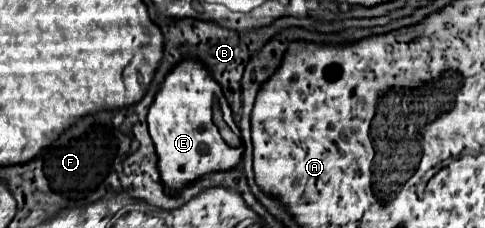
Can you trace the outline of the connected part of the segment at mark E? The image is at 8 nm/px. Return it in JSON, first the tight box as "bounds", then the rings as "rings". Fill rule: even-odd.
{"bounds":[148,60,244,194],"rings":[[[186,60],[180,62],[164,80],[160,92],[156,94],[150,112],[148,112],[148,128],[150,136],[156,146],[158,156],[158,170],[164,182],[166,194],[178,194],[178,190],[184,190],[184,186],[196,182],[198,178],[210,174],[210,172],[228,172],[238,166],[244,150],[242,148],[230,148],[216,124],[212,122],[212,110],[214,104],[222,110],[224,122],[240,134],[238,126],[232,120],[232,110],[222,94],[222,88],[212,80],[208,70],[200,66],[200,62]]]}

